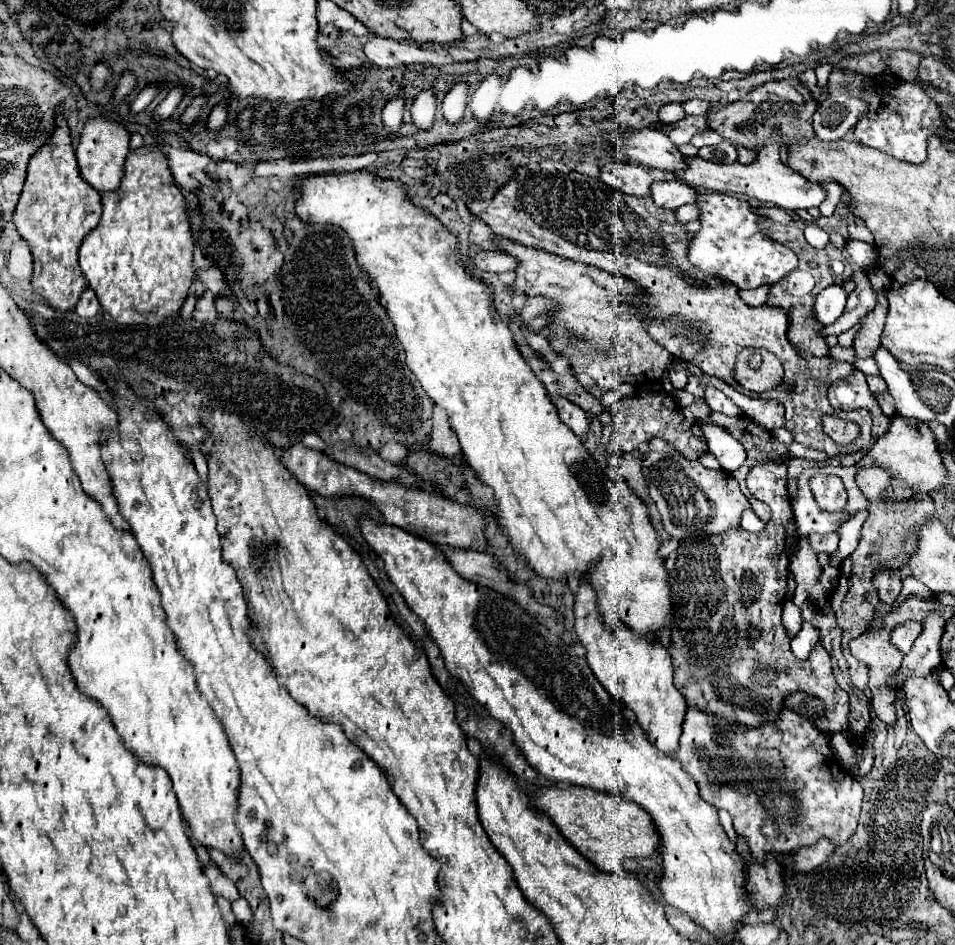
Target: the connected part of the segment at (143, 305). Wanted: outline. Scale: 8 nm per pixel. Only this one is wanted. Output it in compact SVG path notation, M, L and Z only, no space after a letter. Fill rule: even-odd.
M158 138L150 146L140 146L128 152L120 188L114 192L102 192L102 216L94 230L86 234L80 244L80 268L96 292L102 308L118 324L158 324L168 314L176 314L190 290L194 266L194 238L190 230L190 220L186 214L186 198L180 186L172 178L168 166L168 156L162 150Z

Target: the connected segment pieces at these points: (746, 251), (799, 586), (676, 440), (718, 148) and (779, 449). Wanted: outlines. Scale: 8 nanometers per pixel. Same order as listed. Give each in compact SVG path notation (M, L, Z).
M700 194L696 204L702 212L702 230L690 242L688 258L698 270L712 272L724 282L732 282L742 290L750 290L762 284L776 284L788 272L798 268L798 256L790 248L760 234L758 216L752 212L746 200L736 196Z
M799 537L799 546L796 552L790 557L790 569L794 572L794 578L796 578L796 594L794 594L794 604L800 608L802 612L802 620L808 620L812 622L814 626L820 628L822 632L822 638L820 638L820 644L828 650L830 656L840 656L842 654L842 648L840 648L840 640L842 640L842 628L838 628L836 624L836 616L834 612L830 610L830 606L826 606L830 602L830 594L832 590L824 588L820 584L820 574L822 574L822 566L816 558L816 552L810 548L806 537Z
M648 392L648 394L638 394L638 396L628 396L618 400L612 406L612 438L608 442L608 456L620 456L626 452L636 450L642 442L650 442L652 438L664 438L670 444L676 446L688 460L698 460L706 448L708 452L708 442L700 430L700 426L694 420L686 420L682 414L682 408L674 402L674 398L666 392Z
M724 140L724 142L718 142L714 146L706 146L706 148L700 148L698 152L700 158L708 160L708 162L736 162L736 150L734 150L734 144Z
M712 412L710 418L718 424L718 426L724 426L746 450L746 460L744 464L732 472L732 476L738 480L740 484L740 490L744 492L744 496L752 496L750 490L746 488L746 476L750 472L750 468L762 464L762 462L788 462L790 458L790 452L784 444L780 444L778 440L774 440L774 436L764 430L762 426L758 426L754 420L746 418L746 416L738 416L738 418L728 418L724 414L718 414L718 412Z

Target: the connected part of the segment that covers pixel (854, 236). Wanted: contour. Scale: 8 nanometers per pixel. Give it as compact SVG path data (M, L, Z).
M850 224L850 226L848 226L848 238L850 238L850 240L862 240L862 242L874 244L872 232L870 232L864 224Z

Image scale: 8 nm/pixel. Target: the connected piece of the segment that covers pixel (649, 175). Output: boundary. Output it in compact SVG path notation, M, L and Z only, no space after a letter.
M614 162L606 164L600 168L600 180L606 182L608 186L630 194L638 198L650 196L650 186L658 180L674 180L676 176L666 170L656 170L656 168L644 168L640 164L624 164L624 162Z

